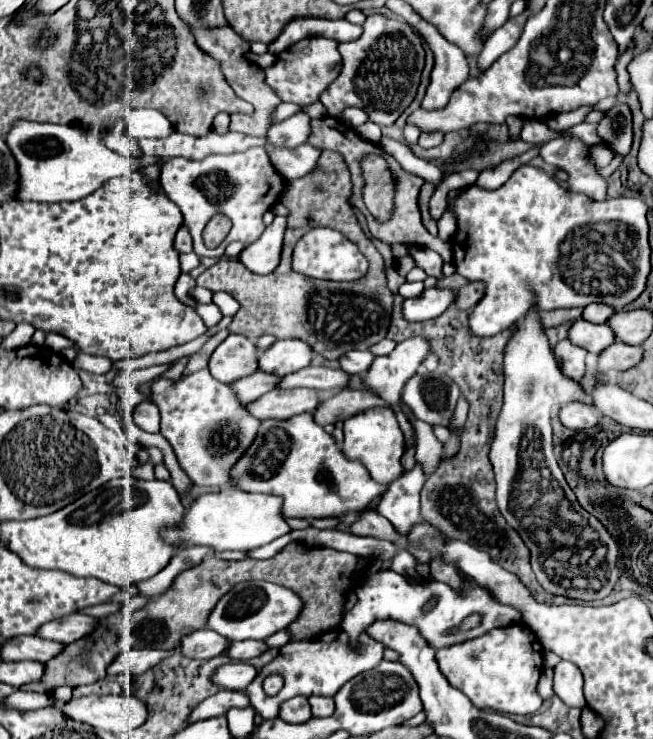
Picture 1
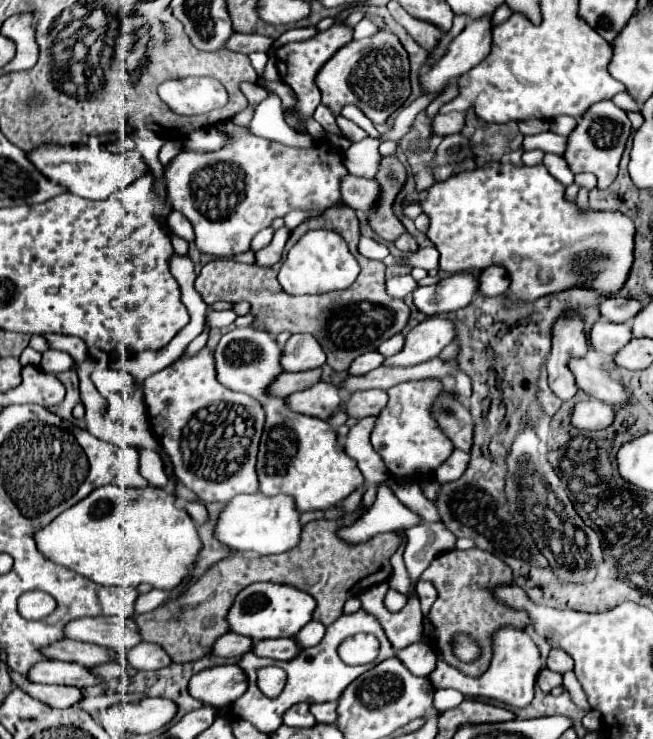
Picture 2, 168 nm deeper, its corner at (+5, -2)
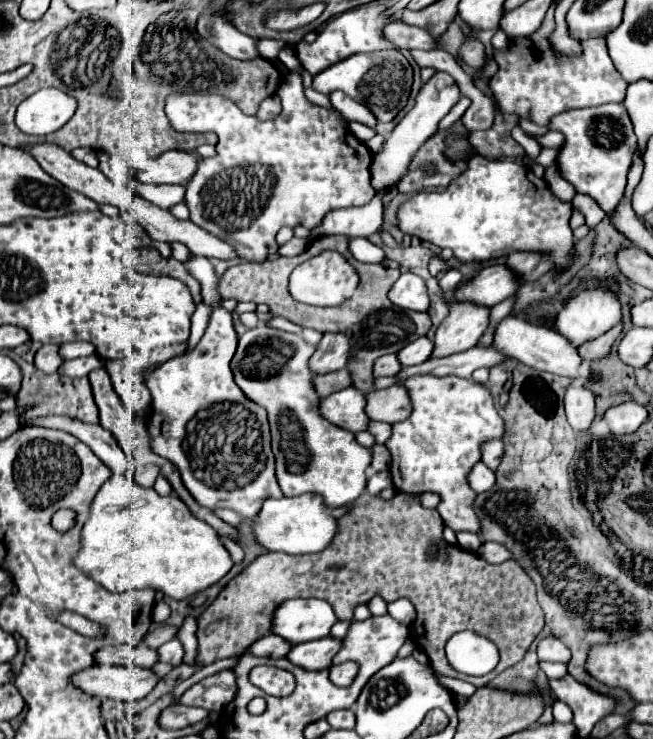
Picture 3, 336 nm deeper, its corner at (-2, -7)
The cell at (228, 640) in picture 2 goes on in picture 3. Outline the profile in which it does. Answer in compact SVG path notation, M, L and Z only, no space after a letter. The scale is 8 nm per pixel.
M265 635L263 639L257 639L255 643L251 643L251 647L247 649L249 655L255 655L255 657L273 657L273 659L279 659L279 657L285 657L287 651L289 651L289 643L279 637L279 635Z

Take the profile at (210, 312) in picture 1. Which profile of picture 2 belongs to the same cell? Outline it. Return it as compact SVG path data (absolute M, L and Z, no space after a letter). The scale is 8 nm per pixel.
M212 310L212 312L208 314L206 324L208 324L210 328L226 328L226 326L232 326L236 318L238 318L238 314L236 314L234 310L224 310L224 312L214 312L214 310Z

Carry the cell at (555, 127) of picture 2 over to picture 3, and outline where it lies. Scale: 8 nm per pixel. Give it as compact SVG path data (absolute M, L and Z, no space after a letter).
M549 131L547 135L543 135L543 137L539 137L539 143L543 145L543 147L563 147L563 143L565 143L565 135L561 133L561 131Z

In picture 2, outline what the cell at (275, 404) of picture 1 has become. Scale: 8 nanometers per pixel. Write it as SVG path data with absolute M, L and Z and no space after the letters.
M318 382L316 386L310 386L308 390L288 396L288 406L292 406L292 410L300 414L328 420L340 406L340 394L334 384Z

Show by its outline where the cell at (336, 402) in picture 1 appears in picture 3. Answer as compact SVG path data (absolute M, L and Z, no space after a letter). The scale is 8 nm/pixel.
M393 385L393 387L383 389L383 395L379 391L367 393L365 411L367 411L367 417L373 421L397 423L409 417L411 403L409 403L405 387Z

